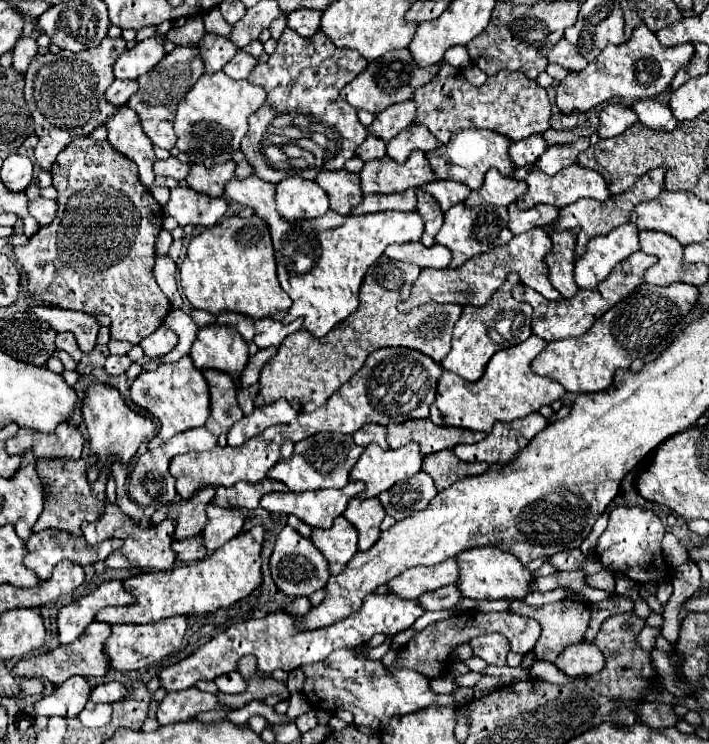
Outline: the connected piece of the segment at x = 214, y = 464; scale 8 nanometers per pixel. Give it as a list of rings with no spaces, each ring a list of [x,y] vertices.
[[[273,425],[259,433],[257,437],[249,439],[241,447],[215,447],[205,453],[185,453],[177,455],[171,461],[171,475],[177,481],[177,493],[183,499],[189,499],[193,493],[197,493],[203,487],[233,487],[239,481],[247,483],[259,483],[267,477],[267,471],[277,465],[283,459],[289,459],[293,455],[293,441],[285,437],[285,425]]]

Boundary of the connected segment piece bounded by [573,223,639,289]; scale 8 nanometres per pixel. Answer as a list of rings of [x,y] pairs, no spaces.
[[[625,223],[605,237],[591,239],[585,255],[575,261],[575,283],[581,289],[597,289],[619,261],[639,251],[637,233],[639,229],[633,223]]]

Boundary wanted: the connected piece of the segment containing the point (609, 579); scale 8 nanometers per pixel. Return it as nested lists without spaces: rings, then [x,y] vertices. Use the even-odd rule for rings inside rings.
[[[599,571],[599,573],[593,573],[587,577],[587,583],[595,589],[603,589],[603,591],[610,591],[612,595],[616,594],[615,591],[615,577],[611,573],[605,573],[605,571]]]

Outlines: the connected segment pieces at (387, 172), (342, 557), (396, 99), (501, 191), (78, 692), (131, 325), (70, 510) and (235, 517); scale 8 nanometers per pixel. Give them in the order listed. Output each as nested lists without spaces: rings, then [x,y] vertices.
[[[413,151],[405,163],[397,163],[389,155],[369,161],[359,177],[363,193],[399,193],[437,179],[423,151]]]
[[[337,517],[331,529],[313,529],[311,541],[329,559],[333,575],[339,575],[357,553],[357,535],[357,529],[345,517]]]
[[[409,49],[389,51],[383,57],[369,63],[367,69],[361,75],[357,75],[349,85],[345,85],[341,89],[341,97],[355,109],[365,109],[365,111],[371,111],[371,113],[379,113],[393,103],[401,103],[401,101],[411,99],[413,93],[419,87],[423,87],[425,83],[429,83],[437,75],[439,69],[441,69],[441,65],[431,65],[429,69],[421,69],[415,63],[415,59],[411,57]]]
[[[489,169],[489,173],[485,175],[483,187],[477,191],[471,191],[471,195],[465,199],[465,205],[467,207],[477,207],[483,203],[511,205],[525,193],[527,193],[527,185],[523,181],[505,177],[497,169]]]
[[[71,677],[63,685],[59,685],[51,695],[43,697],[37,705],[35,711],[37,715],[43,717],[77,717],[83,707],[89,701],[91,687],[85,677]]]
[[[77,137],[59,155],[53,165],[53,187],[59,191],[59,211],[47,229],[39,229],[27,245],[15,247],[21,269],[29,275],[31,295],[49,305],[83,311],[89,315],[105,313],[111,317],[111,339],[123,339],[139,345],[159,329],[171,311],[169,299],[153,277],[155,239],[163,227],[163,209],[141,185],[137,165],[115,151],[109,141],[95,143],[91,137]]]
[[[37,459],[37,473],[45,485],[45,509],[35,525],[35,531],[45,529],[61,529],[71,535],[81,535],[83,521],[97,521],[97,517],[105,511],[105,483],[109,465],[101,471],[99,481],[93,485],[87,483],[87,467],[85,459],[79,461],[57,461],[57,459]]]
[[[209,503],[207,517],[209,519],[201,535],[209,553],[221,549],[229,539],[237,537],[243,529],[243,515],[237,509],[223,509]]]

